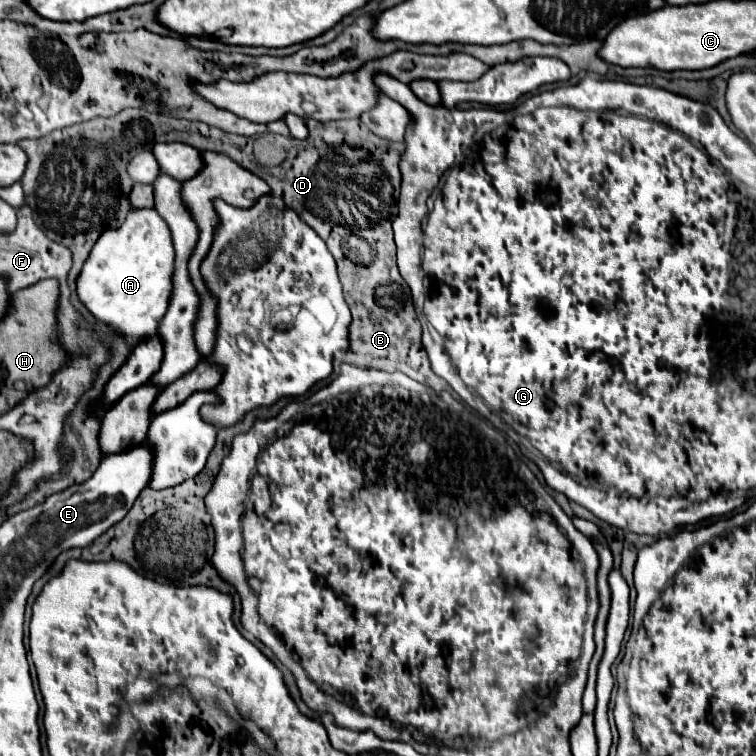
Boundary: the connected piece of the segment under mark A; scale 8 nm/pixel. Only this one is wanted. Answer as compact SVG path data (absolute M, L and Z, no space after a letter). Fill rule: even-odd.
M133 209L119 229L107 229L93 245L77 277L77 297L89 313L105 323L129 347L137 347L145 337L157 333L157 323L165 315L171 295L173 243L167 223L155 209Z

